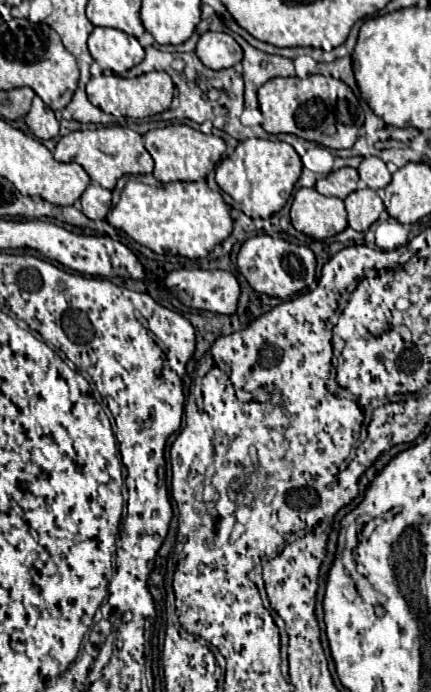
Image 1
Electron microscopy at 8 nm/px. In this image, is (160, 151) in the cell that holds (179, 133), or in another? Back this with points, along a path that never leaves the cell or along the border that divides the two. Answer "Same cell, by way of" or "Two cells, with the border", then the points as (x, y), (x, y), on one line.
Same cell, by way of (169, 142)

